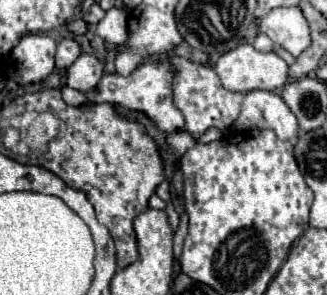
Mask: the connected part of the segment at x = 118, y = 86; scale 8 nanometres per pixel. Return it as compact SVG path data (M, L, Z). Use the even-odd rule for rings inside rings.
M156 62L140 64L138 70L134 70L130 76L120 76L120 74L102 76L98 86L88 92L88 100L94 104L108 102L132 112L142 112L158 126L158 130L176 132L182 128L184 118L182 112L172 104L172 76L174 72L170 70L168 64L156 64Z

